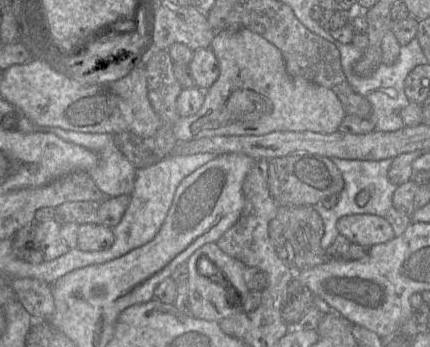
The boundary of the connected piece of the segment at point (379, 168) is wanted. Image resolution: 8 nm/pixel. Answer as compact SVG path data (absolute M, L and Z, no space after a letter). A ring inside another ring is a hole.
M331 158L331 161L342 175L344 187L339 193L339 200L335 207L327 209L319 204L312 206L322 217L325 226L324 235L321 239L322 249L326 251L338 236L339 232L336 225L341 217L354 214L372 214L385 217L389 210L394 208L392 199L398 186L392 183L388 177L392 160L393 159L383 159L371 161ZM363 190L368 190L370 192L370 200L364 206L359 206L356 203L356 197Z

